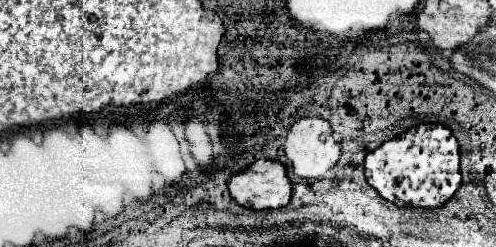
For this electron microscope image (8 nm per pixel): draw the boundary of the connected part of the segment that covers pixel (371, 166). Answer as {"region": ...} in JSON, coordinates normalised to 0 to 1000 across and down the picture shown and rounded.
{"region":[[[887,498],[827,514],[738,628],[738,725],[782,814],[831,838],[891,838],[927,757],[927,611],[911,530]]]}

